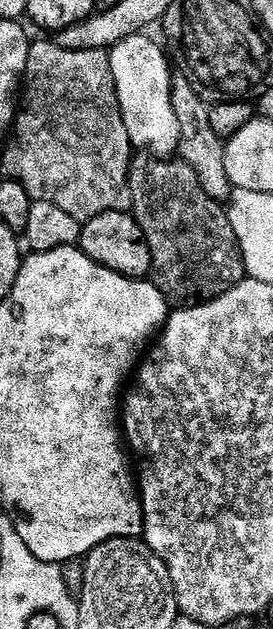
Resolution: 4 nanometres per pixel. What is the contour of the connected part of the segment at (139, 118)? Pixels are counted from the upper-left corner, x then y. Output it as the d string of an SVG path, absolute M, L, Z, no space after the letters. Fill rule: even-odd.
M140 32L110 47L111 75L115 77L115 91L123 123L136 151L164 160L178 151L181 124L171 103L173 71L163 50L146 33Z

